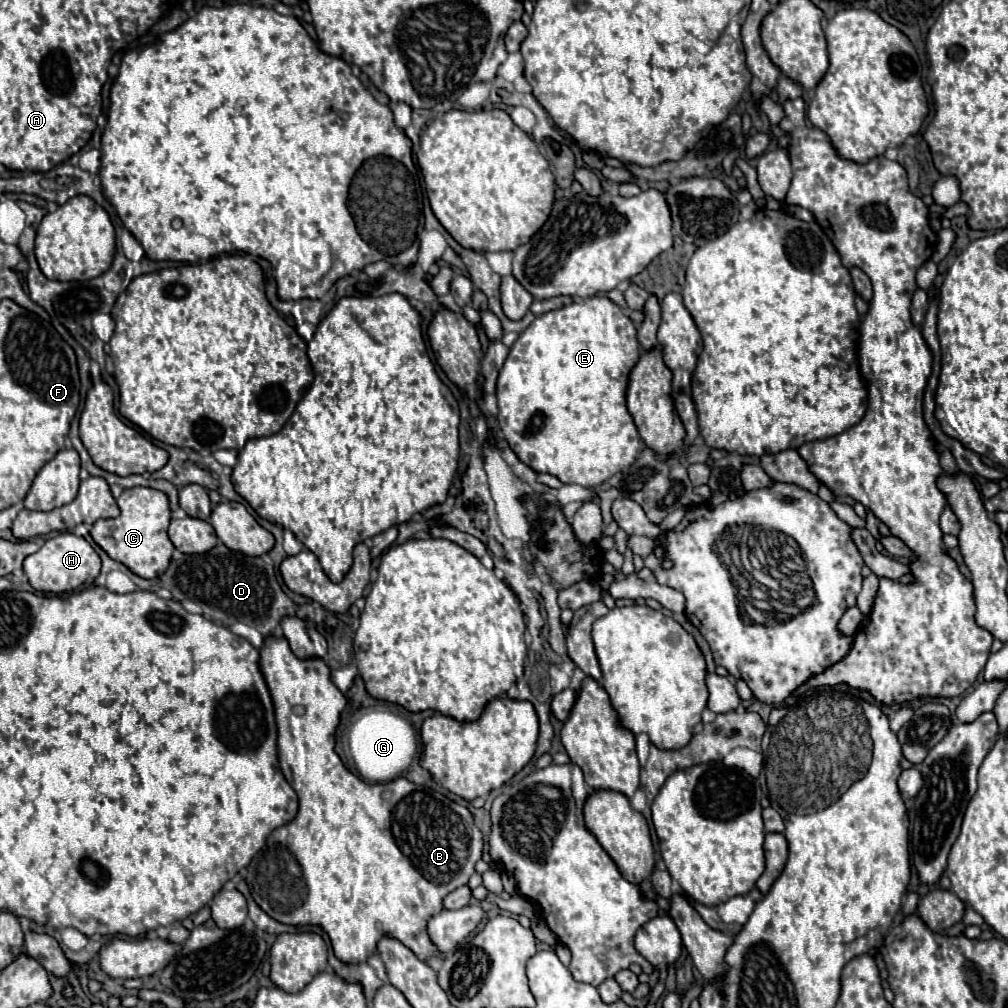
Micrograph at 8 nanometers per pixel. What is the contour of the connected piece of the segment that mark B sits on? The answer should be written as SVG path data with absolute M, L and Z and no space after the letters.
M266 638L264 640L264 648L260 650L260 668L262 668L262 674L266 678L266 684L270 688L270 694L272 694L272 702L274 702L274 708L276 708L276 724L278 724L278 756L280 756L280 768L288 780L288 784L294 788L294 792L298 794L298 800L300 800L300 810L296 814L296 818L280 828L276 828L266 844L260 848L260 852L252 858L252 862L248 864L248 874L246 874L246 882L250 886L250 892L252 892L252 898L254 902L268 914L268 916L274 916L274 920L282 922L282 924L290 924L290 926L320 926L330 942L332 942L332 948L334 948L334 954L338 960L346 962L346 964L362 964L366 962L374 952L376 952L376 944L380 938L384 936L390 936L390 938L396 938L398 942L402 942L404 946L408 946L422 962L438 956L438 948L434 948L434 944L430 944L430 936L426 932L426 922L436 916L438 912L442 912L442 900L446 894L450 894L452 890L456 890L458 886L464 886L468 884L468 878L472 876L474 872L474 864L482 858L482 832L476 828L474 824L474 818L472 814L468 812L466 806L462 804L456 804L452 802L450 798L442 796L440 792L428 788L428 786L418 786L418 784L412 784L408 782L406 778L396 778L388 784L366 784L362 782L358 776L354 776L352 772L348 772L344 768L344 764L340 762L338 754L334 752L334 732L336 732L336 726L338 726L338 720L340 720L340 712L344 710L346 706L346 698L344 694L332 684L330 680L330 672L328 672L328 666L324 664L324 660L300 660L292 654L286 638Z

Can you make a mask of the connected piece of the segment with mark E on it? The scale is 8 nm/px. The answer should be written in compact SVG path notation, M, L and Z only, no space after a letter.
M592 296L538 316L510 348L496 382L498 426L508 446L532 470L584 488L600 486L628 468L642 446L636 424L626 408L628 374L638 356L636 326L606 296Z

